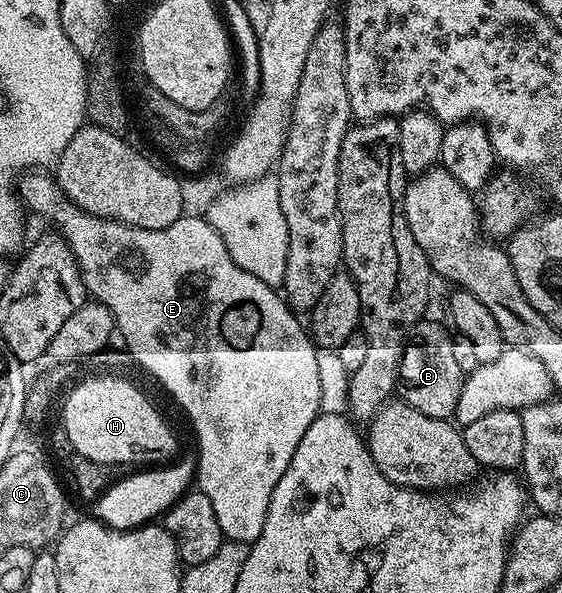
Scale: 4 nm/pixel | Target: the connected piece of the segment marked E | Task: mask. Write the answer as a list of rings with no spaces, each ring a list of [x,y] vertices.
[[[35,170],[24,175],[18,181],[17,195],[22,207],[28,213],[36,212],[41,219],[48,220],[51,224],[59,224],[58,231],[77,262],[88,297],[92,301],[104,304],[111,311],[118,335],[120,337],[123,335],[122,343],[135,359],[136,365],[140,369],[143,367],[183,407],[184,414],[191,419],[191,424],[195,427],[195,436],[199,439],[197,488],[213,505],[224,537],[236,540],[239,544],[248,546],[254,544],[261,530],[265,530],[265,514],[269,510],[273,490],[277,490],[277,482],[281,482],[281,474],[289,470],[293,454],[297,446],[301,446],[301,438],[305,438],[305,430],[309,430],[309,426],[313,426],[315,419],[321,415],[319,411],[321,381],[317,379],[317,349],[308,329],[304,325],[303,328],[299,325],[300,317],[292,311],[286,299],[272,285],[261,282],[261,278],[249,274],[244,268],[237,266],[237,262],[233,262],[221,234],[217,234],[214,226],[202,215],[184,214],[177,222],[164,228],[134,228],[132,224],[120,224],[118,220],[105,220],[102,216],[93,216],[71,204],[61,195],[56,181],[43,170]]]

